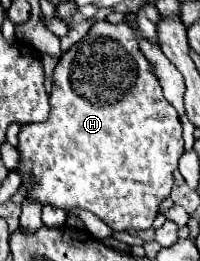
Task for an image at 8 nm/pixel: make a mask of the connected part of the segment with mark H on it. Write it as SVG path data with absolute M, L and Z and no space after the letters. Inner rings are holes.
M94 21L88 35L78 41L76 45L72 45L68 49L68 53L62 55L62 59L58 61L56 65L56 71L54 71L54 85L52 85L52 93L50 93L50 117L48 121L44 123L30 123L30 125L24 125L20 129L20 173L22 173L22 179L24 183L34 181L34 187L30 189L28 197L32 199L38 199L42 205L50 203L54 207L60 207L60 209L70 209L70 207L82 207L90 213L94 213L98 219L102 219L112 231L140 231L140 229L150 229L152 227L152 221L154 217L158 215L158 205L162 203L164 197L170 195L170 189L172 189L172 173L178 169L178 159L180 155L184 153L184 139L182 139L182 125L178 121L178 113L176 109L166 101L164 93L162 93L162 87L158 83L158 77L154 75L152 71L152 65L150 61L142 55L140 47L138 47L138 39L134 35L134 31L130 29L128 23L118 23L118 25L112 25L108 21ZM86 69L100 69L96 73L96 79L92 85L88 87L82 87L84 85L84 71Z

